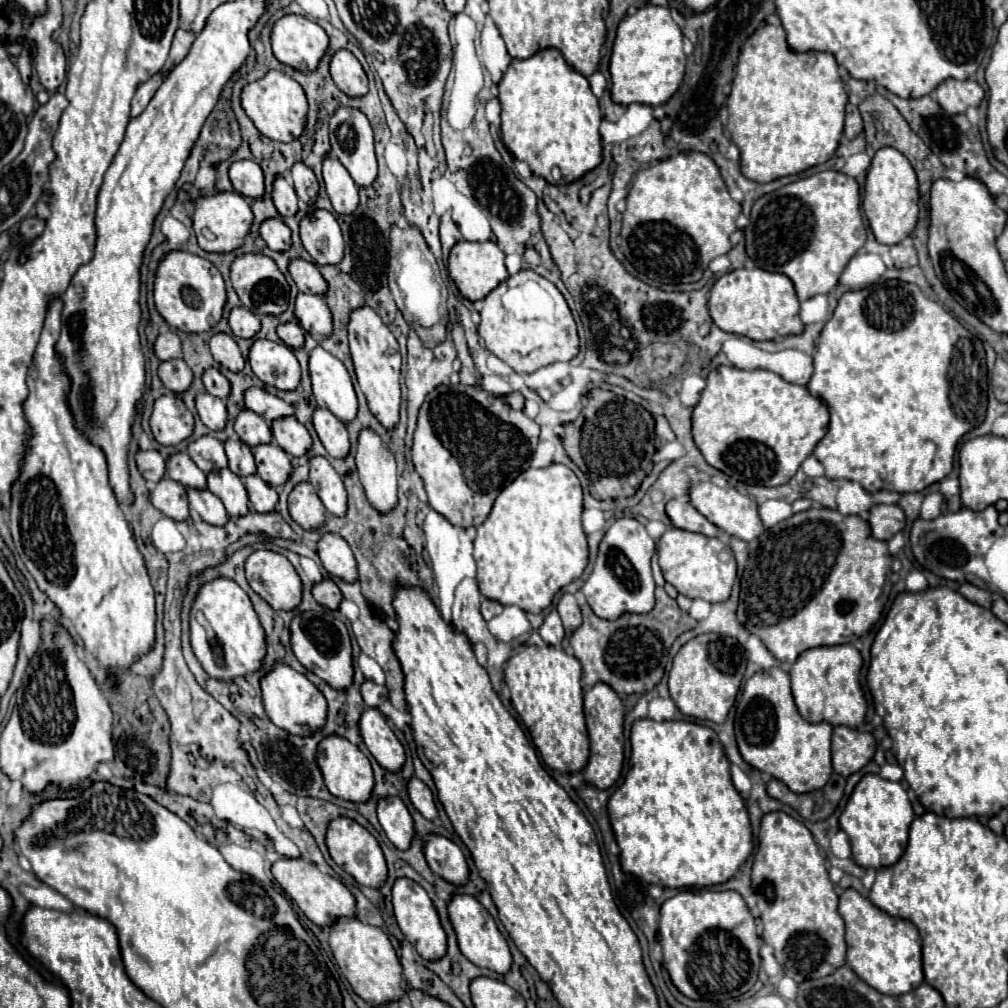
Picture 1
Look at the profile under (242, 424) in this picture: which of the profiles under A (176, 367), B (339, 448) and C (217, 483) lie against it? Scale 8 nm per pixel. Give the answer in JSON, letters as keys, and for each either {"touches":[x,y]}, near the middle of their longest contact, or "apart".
{"A":"apart","B":"apart","C":"apart"}

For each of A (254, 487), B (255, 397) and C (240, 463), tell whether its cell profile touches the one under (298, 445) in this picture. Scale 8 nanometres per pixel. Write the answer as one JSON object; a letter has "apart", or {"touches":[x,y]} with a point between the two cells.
{"A":"apart","B":{"touches":[281,418]},"C":"apart"}

